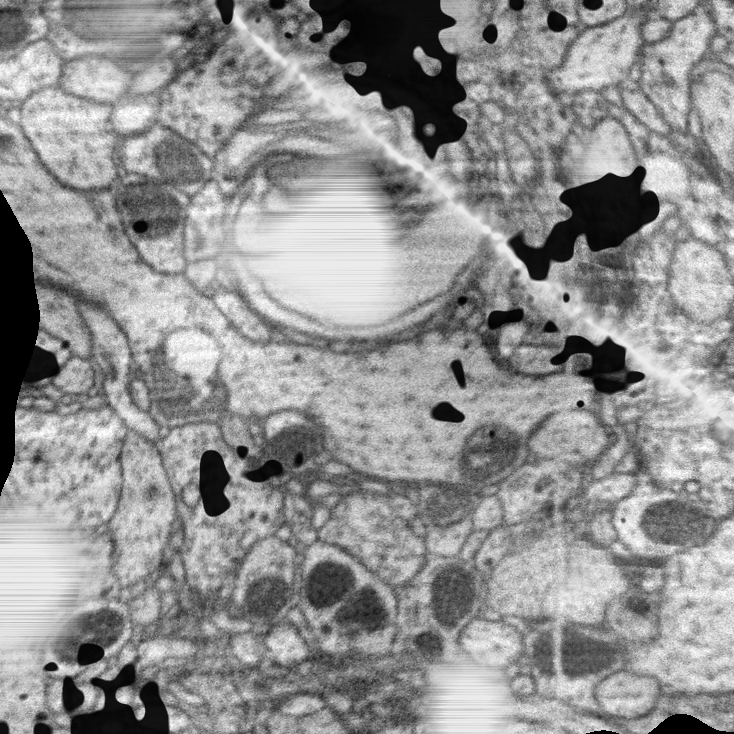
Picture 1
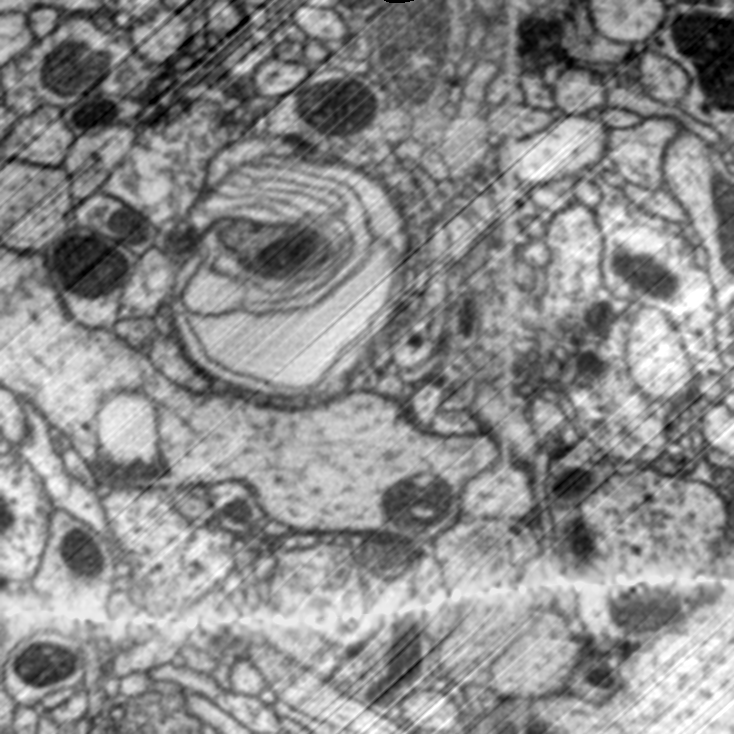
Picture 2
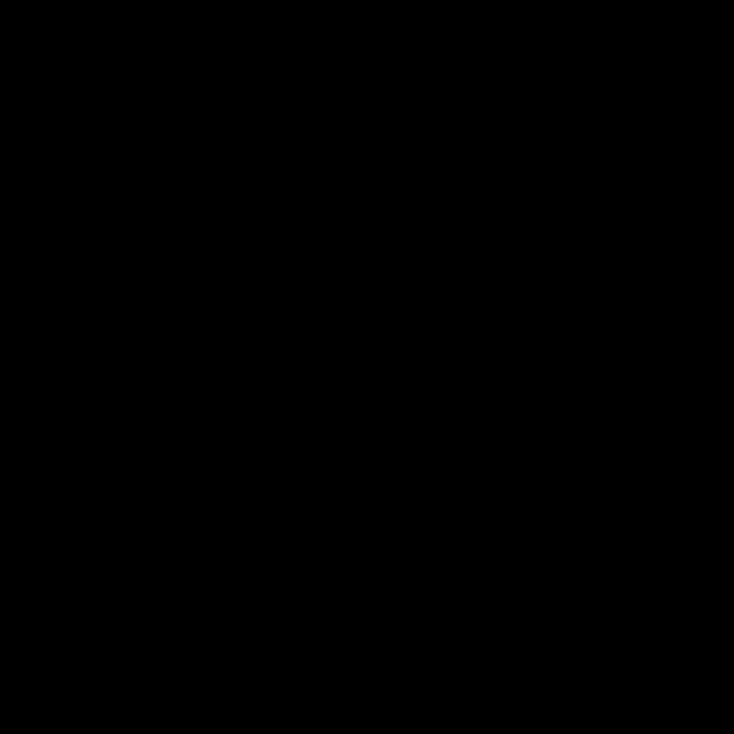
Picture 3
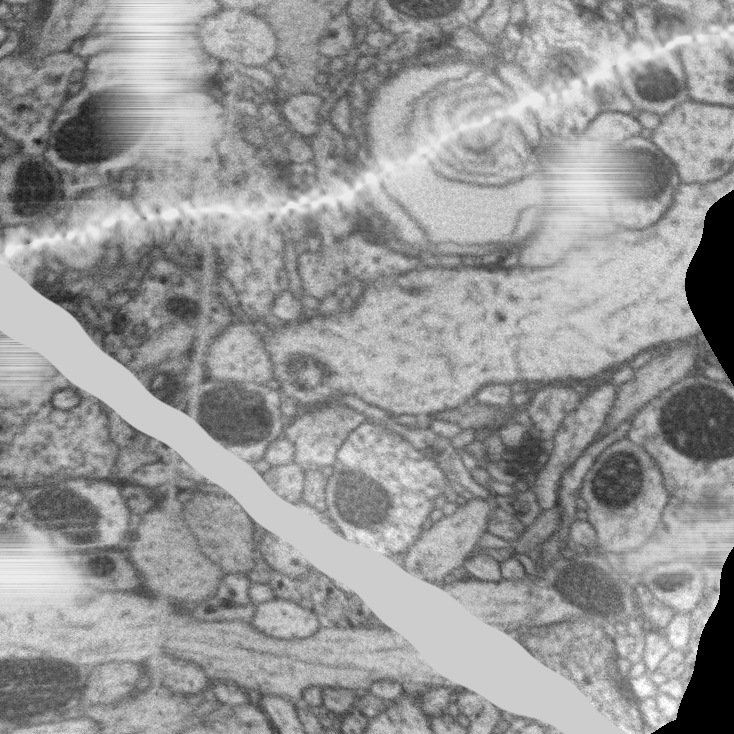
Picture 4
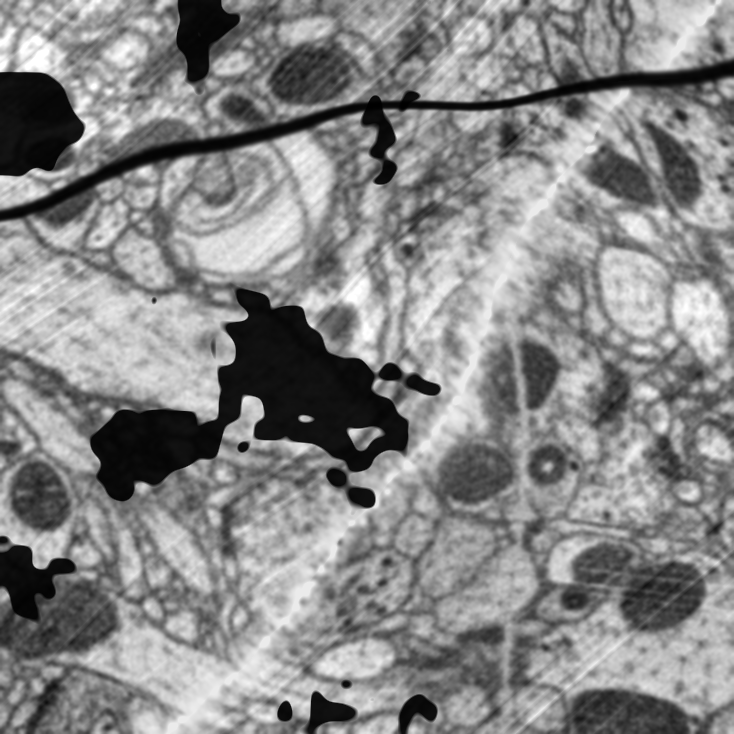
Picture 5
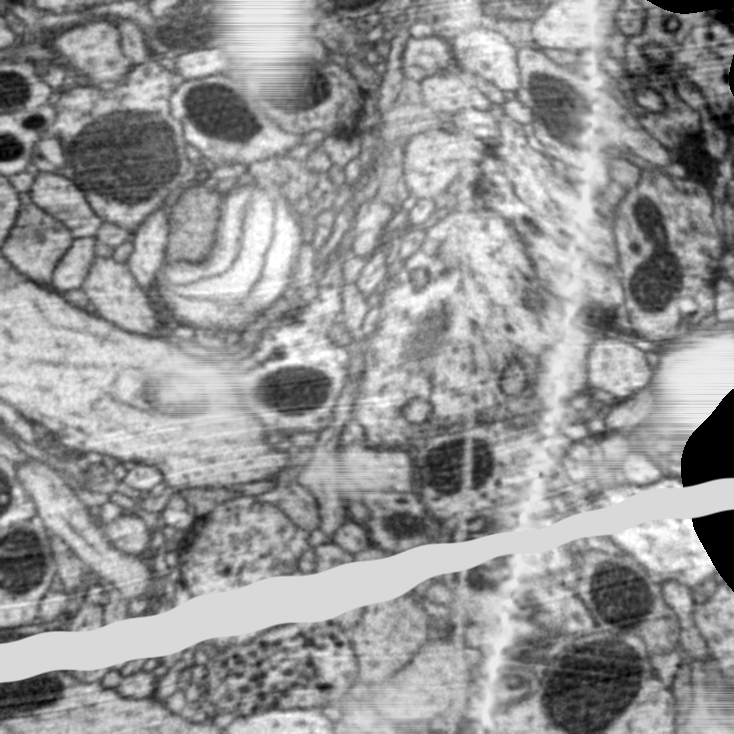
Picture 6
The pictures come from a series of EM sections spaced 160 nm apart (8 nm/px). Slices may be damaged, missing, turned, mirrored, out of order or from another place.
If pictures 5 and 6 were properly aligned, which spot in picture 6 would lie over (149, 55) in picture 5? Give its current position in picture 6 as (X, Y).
(123, 42)

